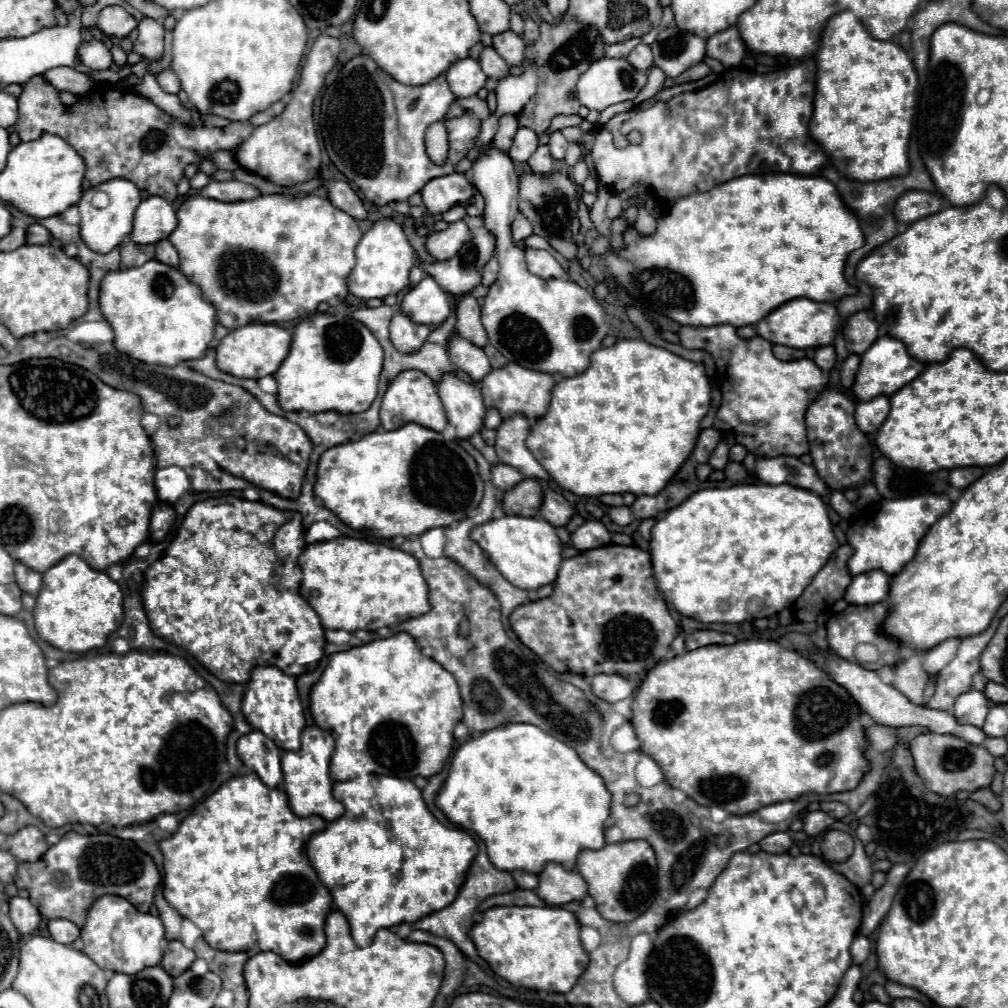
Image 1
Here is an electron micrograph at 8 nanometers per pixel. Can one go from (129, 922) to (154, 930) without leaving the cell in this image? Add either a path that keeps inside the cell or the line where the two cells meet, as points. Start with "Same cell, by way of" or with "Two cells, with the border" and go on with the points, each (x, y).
Same cell, by way of (142, 921)

